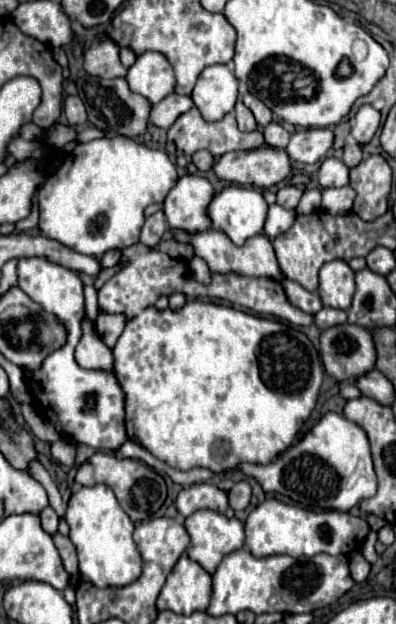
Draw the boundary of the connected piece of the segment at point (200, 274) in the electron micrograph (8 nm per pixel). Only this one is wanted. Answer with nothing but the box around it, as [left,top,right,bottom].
[189,256,211,285]

